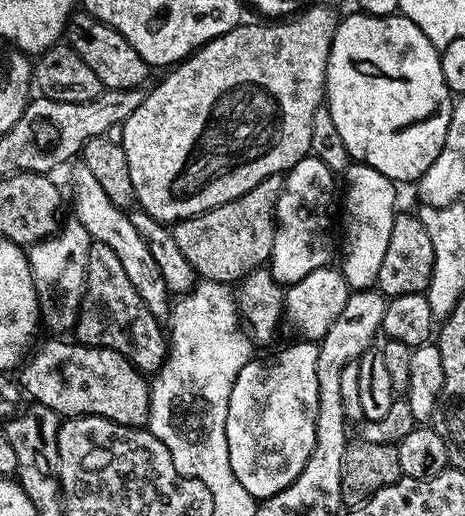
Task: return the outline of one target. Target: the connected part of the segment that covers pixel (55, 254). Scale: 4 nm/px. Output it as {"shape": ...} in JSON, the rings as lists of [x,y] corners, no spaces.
{"shape":[[[74,217],[68,219],[68,223],[66,220],[54,235],[30,244],[26,248],[29,269],[33,273],[33,285],[37,289],[37,297],[39,298],[39,317],[42,326],[48,327],[51,330],[48,332],[51,333],[74,332],[75,324],[79,321],[79,313],[83,310],[83,296],[87,289],[87,262],[93,240],[79,219]]]}

